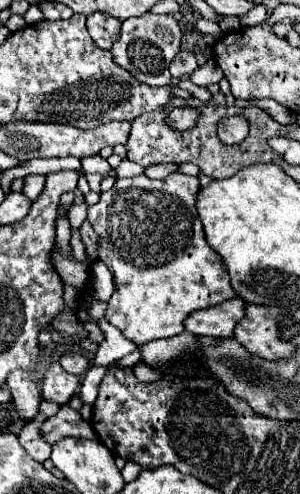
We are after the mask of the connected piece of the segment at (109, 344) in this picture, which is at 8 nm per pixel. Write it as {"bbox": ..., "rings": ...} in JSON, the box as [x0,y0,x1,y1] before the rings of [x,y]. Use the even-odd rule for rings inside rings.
{"bbox":[92,319,136,367],"rings":[[[100,319],[98,325],[100,325],[102,331],[104,331],[104,343],[100,345],[98,353],[94,355],[92,365],[102,365],[102,367],[106,367],[106,365],[110,365],[112,361],[122,359],[124,355],[128,355],[128,353],[132,353],[132,351],[136,349],[136,345],[134,345],[132,341],[126,341],[116,327],[112,327],[112,325],[106,323],[106,319]]]}

